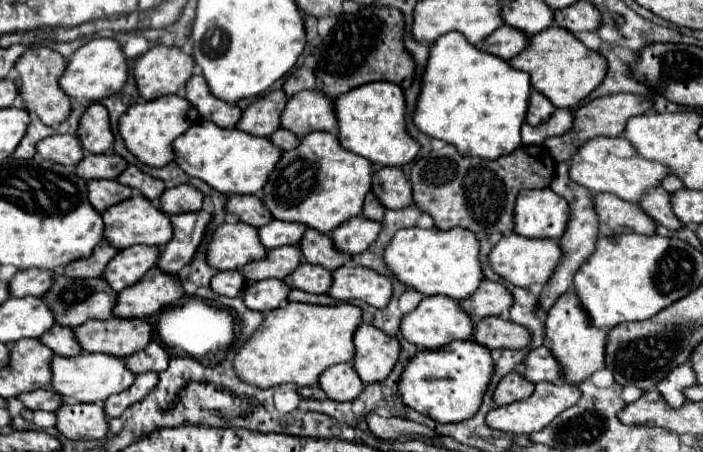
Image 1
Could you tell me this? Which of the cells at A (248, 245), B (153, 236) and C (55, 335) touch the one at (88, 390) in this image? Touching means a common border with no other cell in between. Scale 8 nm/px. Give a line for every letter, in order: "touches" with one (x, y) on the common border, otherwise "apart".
A: apart
B: apart
C: touches (68, 357)

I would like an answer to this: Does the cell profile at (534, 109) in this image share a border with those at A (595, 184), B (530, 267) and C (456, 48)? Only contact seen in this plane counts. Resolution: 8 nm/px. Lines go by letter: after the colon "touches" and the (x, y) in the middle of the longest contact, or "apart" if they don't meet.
A: apart
B: apart
C: touches (527, 104)

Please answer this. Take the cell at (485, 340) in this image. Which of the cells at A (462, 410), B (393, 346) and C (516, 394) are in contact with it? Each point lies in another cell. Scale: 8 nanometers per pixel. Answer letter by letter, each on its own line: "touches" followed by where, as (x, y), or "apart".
A: touches (480, 345)
B: apart
C: apart

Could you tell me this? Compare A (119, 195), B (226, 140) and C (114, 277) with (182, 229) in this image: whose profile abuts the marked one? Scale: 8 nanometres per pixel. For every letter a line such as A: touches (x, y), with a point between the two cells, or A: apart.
A: apart
B: apart
C: touches (158, 256)

